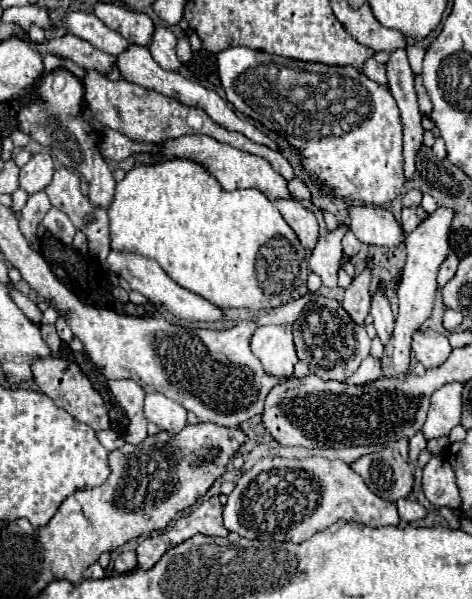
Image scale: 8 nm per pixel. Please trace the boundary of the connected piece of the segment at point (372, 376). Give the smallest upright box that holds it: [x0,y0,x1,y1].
[346,356,382,384]

